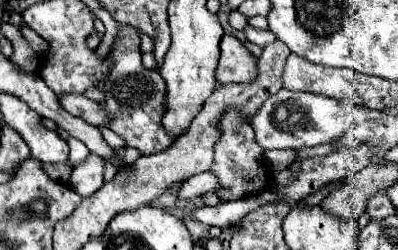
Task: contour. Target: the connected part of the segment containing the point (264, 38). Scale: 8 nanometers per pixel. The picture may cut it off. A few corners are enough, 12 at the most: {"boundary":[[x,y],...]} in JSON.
{"boundary":[[246,26],[246,38],[258,46],[276,40],[272,30]]}

